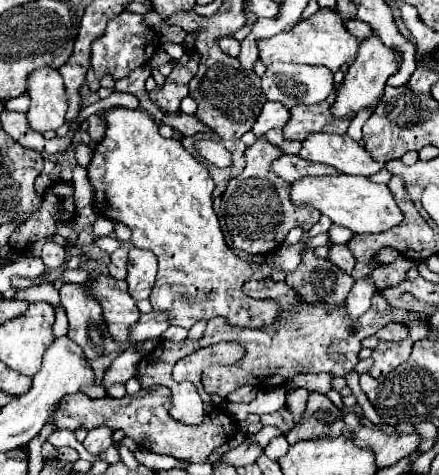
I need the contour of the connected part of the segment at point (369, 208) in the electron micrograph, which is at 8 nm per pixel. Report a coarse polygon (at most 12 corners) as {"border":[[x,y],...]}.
{"border":[[351,175],[301,177],[295,207],[313,205],[353,233],[403,219],[387,185]]}

